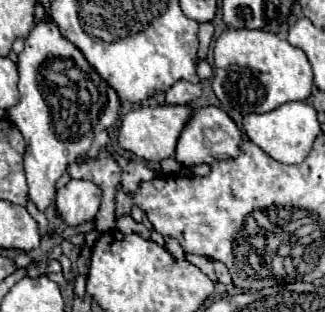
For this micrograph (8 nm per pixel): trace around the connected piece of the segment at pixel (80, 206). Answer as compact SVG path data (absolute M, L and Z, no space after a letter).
M70 180L58 190L56 208L68 226L78 226L94 220L100 208L102 190L90 180Z

